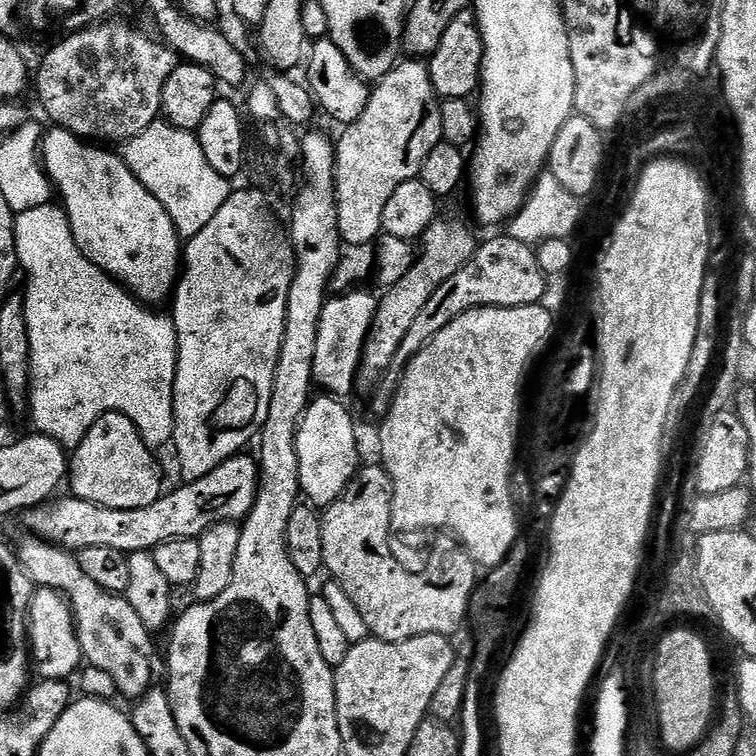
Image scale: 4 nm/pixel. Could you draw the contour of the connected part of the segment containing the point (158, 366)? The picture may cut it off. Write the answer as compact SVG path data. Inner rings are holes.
M51 202L44 206L35 207L34 210L26 210L25 213L15 213L16 225L14 226L14 238L16 239L16 258L19 271L28 279L28 289L22 292L24 297L24 309L26 310L26 326L32 332L32 390L30 393L30 417L36 423L37 433L49 436L64 445L65 449L75 450L90 434L90 426L102 418L107 412L121 412L138 426L146 446L153 450L159 450L164 443L172 440L174 430L174 378L178 366L178 334L171 315L159 316L159 311L145 306L132 295L123 284L116 283L112 277L104 273L101 268L94 266L78 250L78 242L74 242L72 227L68 221L68 213L59 203Z

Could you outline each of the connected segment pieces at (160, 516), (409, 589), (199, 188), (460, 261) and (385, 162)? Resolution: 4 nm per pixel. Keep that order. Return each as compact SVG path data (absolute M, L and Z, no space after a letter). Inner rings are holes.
M255 455L232 456L222 466L210 470L206 478L193 484L181 483L169 496L157 495L154 502L134 510L110 510L94 502L68 494L65 500L53 498L23 513L22 520L31 535L45 544L67 548L73 554L90 550L90 546L106 546L110 550L151 552L162 542L197 539L219 524L243 521L256 501L260 485L260 466Z
M379 463L361 467L337 504L332 504L322 516L322 550L324 568L331 579L350 594L354 606L362 613L369 633L386 642L402 642L422 634L442 634L451 637L460 627L465 627L468 603L478 583L478 565L471 554L452 556L448 568L440 576L410 574L408 568L398 566L392 553L392 499L394 486L388 471Z
M167 122L152 124L142 134L127 141L123 145L124 164L158 202L170 214L170 222L174 222L176 232L181 238L190 238L214 219L214 214L222 210L222 202L232 195L234 188L229 177L218 174L218 170L206 162L206 154L202 154L202 146L198 142L196 132L187 132Z
M436 219L425 230L422 243L419 245L421 248L418 248L417 258L412 263L412 268L406 274L406 278L402 278L402 282L398 282L393 288L387 289L383 293L384 297L382 295L379 297L376 317L364 343L360 370L356 373L355 391L357 393L375 393L385 375L393 371L398 346L402 346L402 340L406 338L410 326L414 326L414 318L418 318L422 306L430 302L434 290L438 290L442 282L454 278L454 274L458 274L458 270L462 270L462 266L466 266L466 262L470 262L470 258L476 253L478 239L476 240L475 234L472 233L473 225L469 224L464 220Z
M404 58L397 64L394 70L390 70L390 74L386 74L386 78L382 78L369 91L368 101L366 102L366 110L362 110L362 118L358 118L353 124L347 125L343 129L344 132L335 141L336 145L336 205L338 206L338 230L340 231L340 239L345 244L372 244L383 233L382 226L382 210L386 210L386 202L390 202L394 190L398 190L398 186L402 186L402 182L410 182L417 179L422 170L422 162L426 162L426 154L430 154L430 150L434 150L434 146L438 146L444 139L442 134L442 114L440 113L441 99L437 96L434 86L430 82L430 74L428 73L427 63L420 58Z

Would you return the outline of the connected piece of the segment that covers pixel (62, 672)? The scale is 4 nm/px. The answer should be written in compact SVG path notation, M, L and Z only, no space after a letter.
M37 587L32 594L32 605L28 608L28 627L30 629L30 656L34 661L34 672L40 680L63 680L71 681L81 671L85 663L80 639L76 633L76 619L72 616L72 607L68 599L53 588Z

